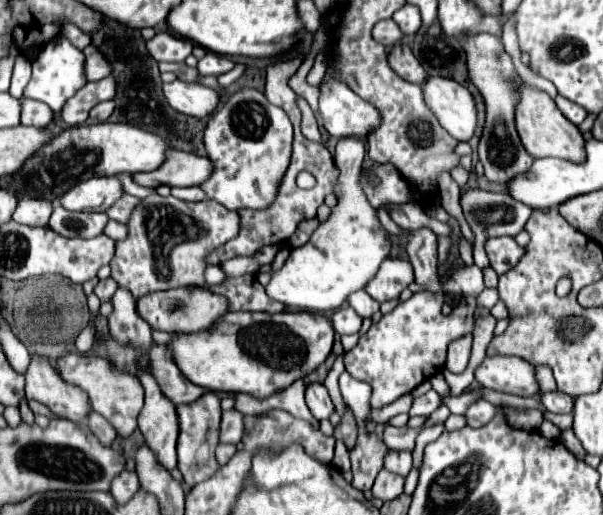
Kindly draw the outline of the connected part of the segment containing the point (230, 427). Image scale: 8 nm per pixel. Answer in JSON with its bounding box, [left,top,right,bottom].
[220,411,242,443]

